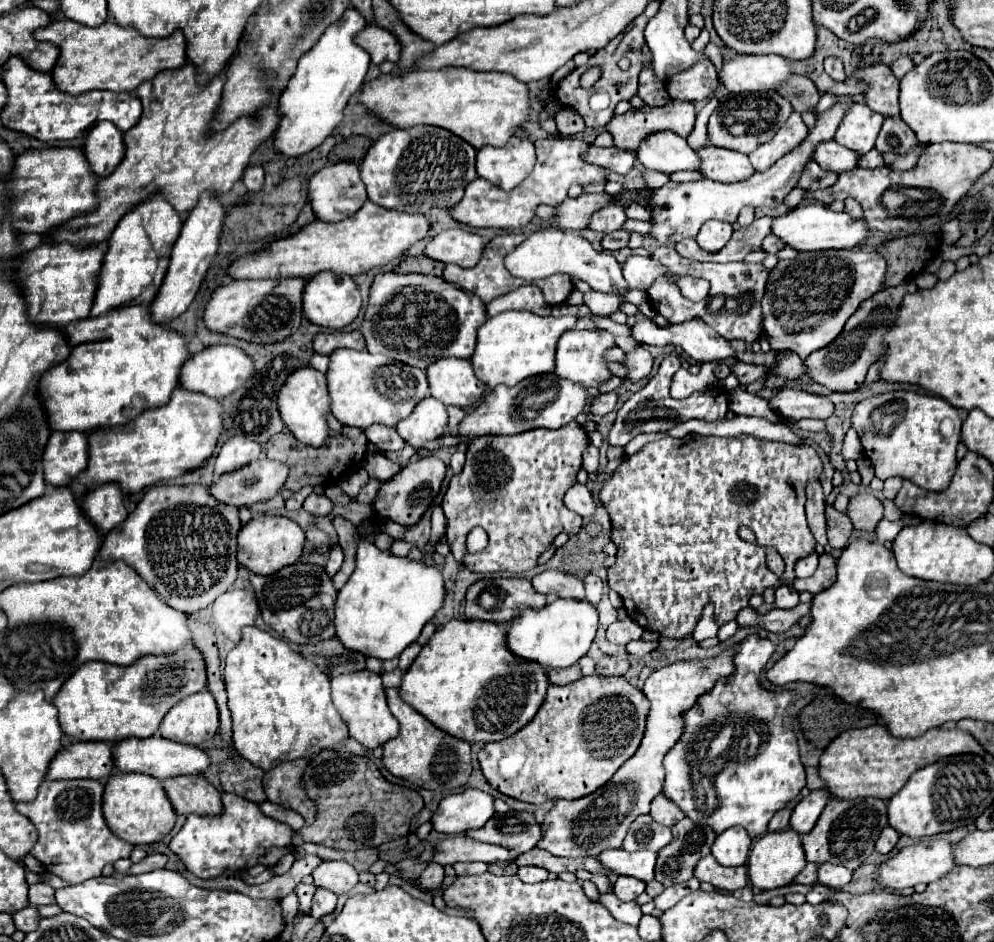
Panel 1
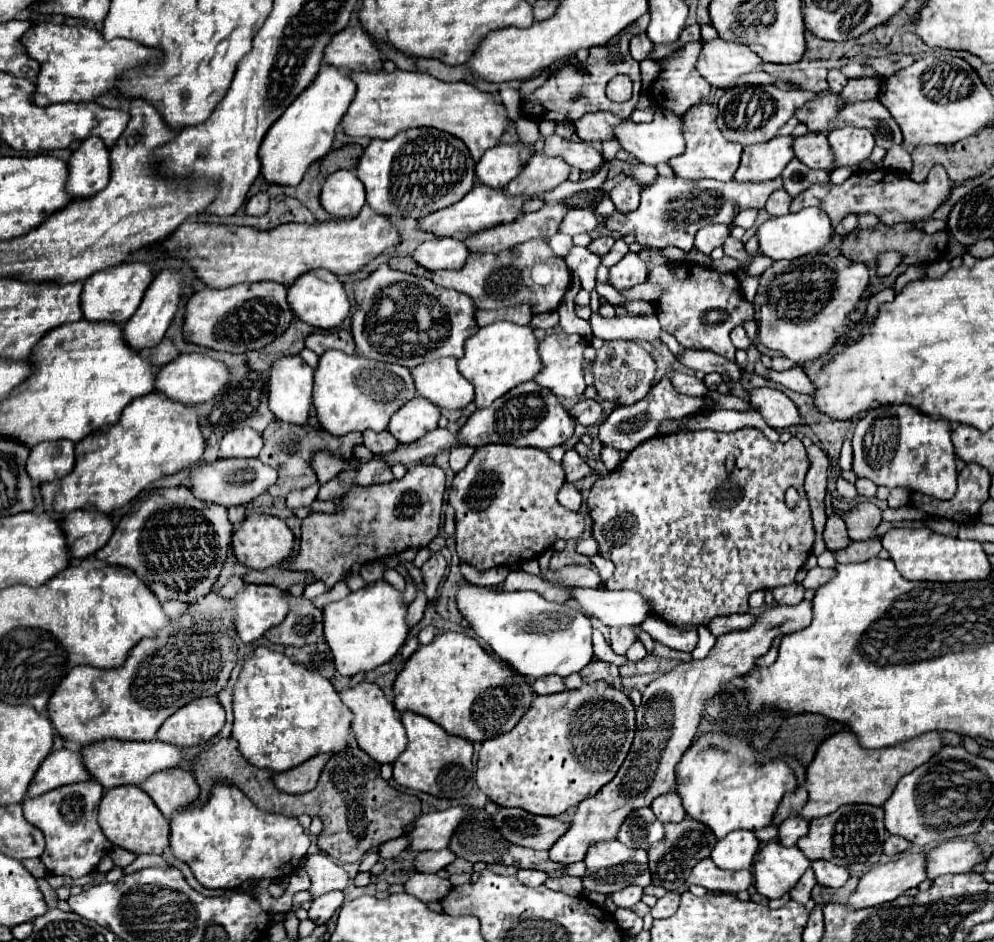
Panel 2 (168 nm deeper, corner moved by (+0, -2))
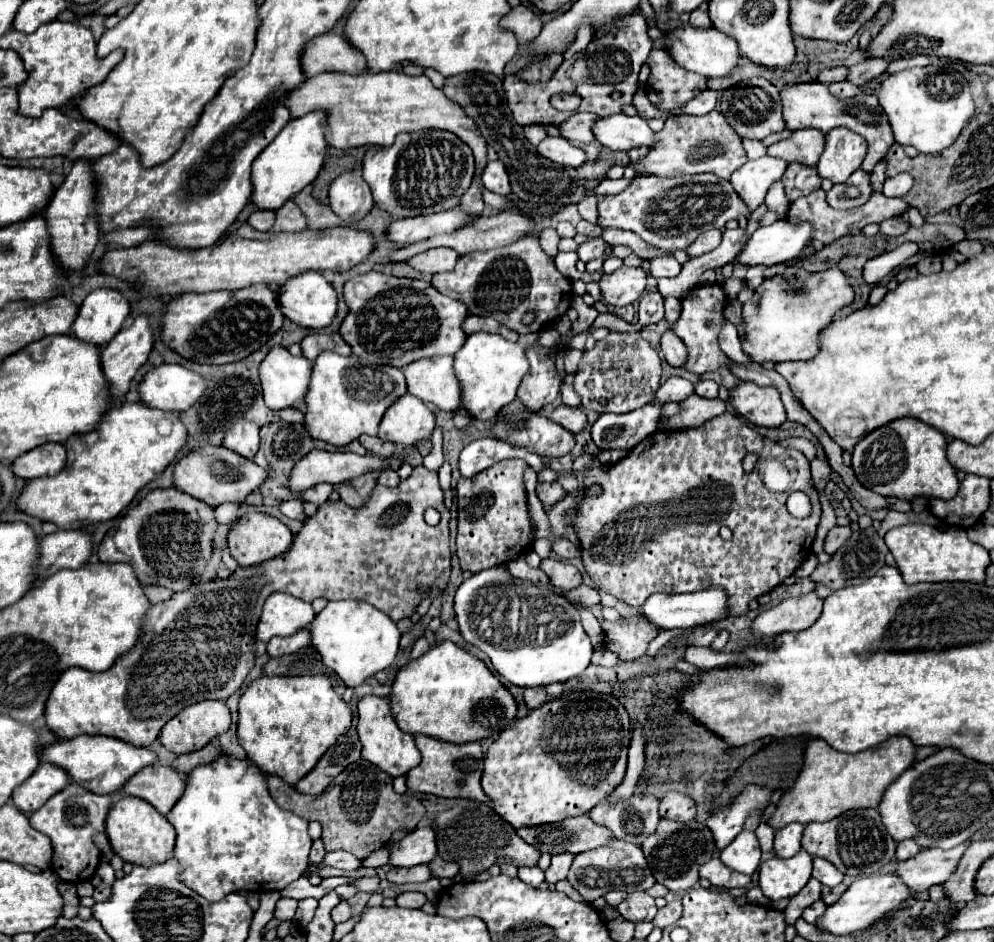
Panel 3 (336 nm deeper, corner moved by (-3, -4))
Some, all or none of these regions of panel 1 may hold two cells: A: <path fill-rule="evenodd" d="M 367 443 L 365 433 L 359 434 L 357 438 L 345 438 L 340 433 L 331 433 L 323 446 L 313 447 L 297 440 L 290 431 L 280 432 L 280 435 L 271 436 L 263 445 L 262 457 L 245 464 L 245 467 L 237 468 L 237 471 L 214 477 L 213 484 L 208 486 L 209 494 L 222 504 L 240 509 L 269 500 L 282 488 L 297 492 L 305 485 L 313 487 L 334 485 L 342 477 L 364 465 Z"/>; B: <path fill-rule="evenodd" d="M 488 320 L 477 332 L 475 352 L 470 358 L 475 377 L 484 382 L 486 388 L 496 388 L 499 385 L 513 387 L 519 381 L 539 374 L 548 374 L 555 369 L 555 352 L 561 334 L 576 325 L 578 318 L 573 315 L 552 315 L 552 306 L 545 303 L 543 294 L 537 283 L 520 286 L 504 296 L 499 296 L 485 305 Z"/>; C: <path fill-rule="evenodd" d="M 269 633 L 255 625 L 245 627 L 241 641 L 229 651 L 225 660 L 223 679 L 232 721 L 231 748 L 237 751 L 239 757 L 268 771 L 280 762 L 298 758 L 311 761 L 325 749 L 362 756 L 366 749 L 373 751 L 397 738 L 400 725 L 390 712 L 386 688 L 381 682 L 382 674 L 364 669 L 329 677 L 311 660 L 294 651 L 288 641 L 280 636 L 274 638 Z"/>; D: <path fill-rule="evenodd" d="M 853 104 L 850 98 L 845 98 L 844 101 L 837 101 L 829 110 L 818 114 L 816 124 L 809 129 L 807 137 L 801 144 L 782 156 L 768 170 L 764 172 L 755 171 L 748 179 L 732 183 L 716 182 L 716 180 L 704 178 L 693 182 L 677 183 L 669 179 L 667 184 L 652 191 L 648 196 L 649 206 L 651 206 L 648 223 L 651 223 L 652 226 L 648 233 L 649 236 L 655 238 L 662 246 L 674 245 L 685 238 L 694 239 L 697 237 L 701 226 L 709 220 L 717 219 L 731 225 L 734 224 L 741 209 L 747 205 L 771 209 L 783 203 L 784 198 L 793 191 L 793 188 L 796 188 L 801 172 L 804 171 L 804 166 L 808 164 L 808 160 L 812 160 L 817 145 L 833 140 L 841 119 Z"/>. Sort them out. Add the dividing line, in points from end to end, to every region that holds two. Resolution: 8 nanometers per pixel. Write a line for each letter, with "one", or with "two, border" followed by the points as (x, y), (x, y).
A: two, border (263, 455), (271, 459), (277, 459), (288, 467), (288, 473), (282, 487)
B: two, border (551, 315), (538, 315), (528, 310), (513, 309), (501, 311), (488, 318)
C: two, border (330, 677), (332, 703), (342, 717), (347, 727), (347, 732), (365, 749)
D: one

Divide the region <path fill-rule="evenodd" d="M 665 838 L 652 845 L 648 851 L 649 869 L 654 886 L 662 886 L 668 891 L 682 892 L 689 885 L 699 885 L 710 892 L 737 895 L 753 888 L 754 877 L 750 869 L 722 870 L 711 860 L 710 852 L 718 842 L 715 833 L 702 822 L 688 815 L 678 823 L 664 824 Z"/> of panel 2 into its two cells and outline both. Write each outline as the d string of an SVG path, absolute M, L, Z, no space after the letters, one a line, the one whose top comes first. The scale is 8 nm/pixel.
M688 815L681 822L664 824L664 828L665 838L657 845L652 845L648 851L652 884L662 886L668 891L682 892L687 888L690 870L697 865L697 862L710 857L710 852L718 842L718 838L711 828Z
M711 857L704 858L690 870L687 886L699 885L710 892L737 895L753 888L754 877L750 869L732 871L722 870L714 864Z

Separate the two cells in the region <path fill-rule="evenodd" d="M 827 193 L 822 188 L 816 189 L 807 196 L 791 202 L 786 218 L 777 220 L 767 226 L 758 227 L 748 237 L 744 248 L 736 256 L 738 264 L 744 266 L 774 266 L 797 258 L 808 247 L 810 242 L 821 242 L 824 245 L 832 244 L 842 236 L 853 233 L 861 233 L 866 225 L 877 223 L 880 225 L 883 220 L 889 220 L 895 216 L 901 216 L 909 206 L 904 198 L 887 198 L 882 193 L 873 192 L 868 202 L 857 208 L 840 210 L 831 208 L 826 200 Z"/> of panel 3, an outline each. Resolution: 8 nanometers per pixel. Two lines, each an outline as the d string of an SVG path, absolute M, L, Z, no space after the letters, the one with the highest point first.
M822 188L816 189L807 196L791 202L790 208L787 212L786 219L792 224L800 224L803 222L812 224L813 232L811 234L811 242L821 242L824 245L832 244L835 240L839 240L842 236L853 233L861 233L866 225L877 223L880 225L883 220L889 220L895 216L901 216L909 206L904 201L904 198L887 198L882 193L873 192L868 202L857 208L840 210L831 208L826 200L827 193Z
M786 218L758 227L736 256L736 262L749 267L769 267L791 261L808 247L812 232L812 224L792 224Z

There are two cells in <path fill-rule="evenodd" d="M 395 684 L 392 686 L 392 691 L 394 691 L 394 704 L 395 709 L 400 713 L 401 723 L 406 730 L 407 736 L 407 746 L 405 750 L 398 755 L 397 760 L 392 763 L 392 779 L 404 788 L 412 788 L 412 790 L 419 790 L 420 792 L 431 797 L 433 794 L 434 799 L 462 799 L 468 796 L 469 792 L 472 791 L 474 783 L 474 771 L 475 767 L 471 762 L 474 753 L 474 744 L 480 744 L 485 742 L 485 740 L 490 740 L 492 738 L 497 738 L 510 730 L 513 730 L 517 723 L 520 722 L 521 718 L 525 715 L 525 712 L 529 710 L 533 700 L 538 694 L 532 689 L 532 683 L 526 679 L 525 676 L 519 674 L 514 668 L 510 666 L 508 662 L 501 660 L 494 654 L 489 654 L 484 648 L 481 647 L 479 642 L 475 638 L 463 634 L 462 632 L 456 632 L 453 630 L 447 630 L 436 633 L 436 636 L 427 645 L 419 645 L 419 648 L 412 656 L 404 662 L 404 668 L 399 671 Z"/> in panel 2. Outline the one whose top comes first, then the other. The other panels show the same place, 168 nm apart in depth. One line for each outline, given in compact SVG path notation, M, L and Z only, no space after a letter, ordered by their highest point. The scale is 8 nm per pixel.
M453 630L438 632L429 644L419 645L418 650L404 662L404 668L399 671L394 682L392 691L395 698L392 704L399 713L410 711L421 714L444 728L448 734L470 740L474 744L513 730L538 695L533 691L532 683L508 662L486 652L475 638Z
M415 712L400 713L406 730L407 746L392 763L392 779L404 788L412 788L434 799L462 799L472 791L475 767L471 762L474 743L448 734L444 728Z

